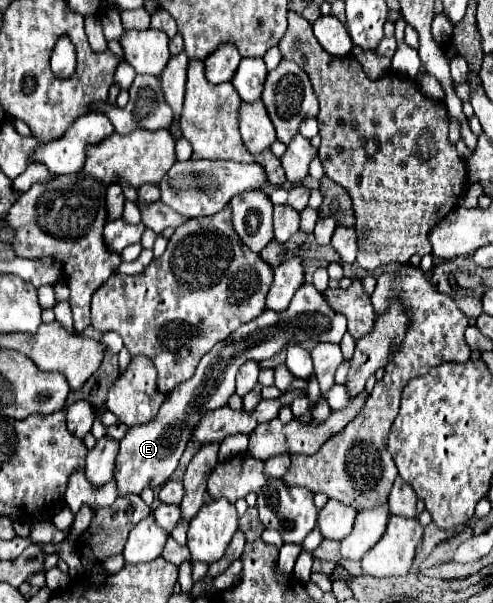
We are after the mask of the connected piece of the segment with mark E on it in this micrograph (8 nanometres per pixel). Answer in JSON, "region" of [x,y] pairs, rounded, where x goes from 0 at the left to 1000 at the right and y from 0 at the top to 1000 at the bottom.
{"region":[[[615,473],[574,519],[550,519],[546,512],[517,532],[489,539],[477,552],[469,552],[469,559],[460,559],[460,566],[436,572],[404,599],[400,615],[383,632],[367,635],[355,648],[339,655],[335,668],[306,701],[266,708],[262,718],[241,731],[245,745],[233,761],[233,794],[241,821],[286,818],[294,808],[323,811],[351,788],[404,692],[412,688],[412,682],[460,672],[465,658],[477,652],[477,622],[497,599],[550,595],[590,569],[692,569],[700,549],[704,526],[675,516],[635,473]]]}

